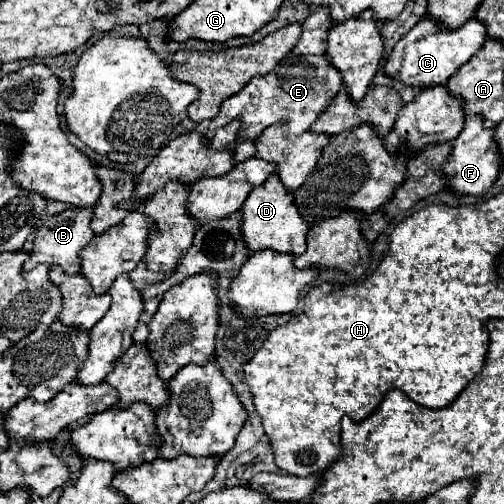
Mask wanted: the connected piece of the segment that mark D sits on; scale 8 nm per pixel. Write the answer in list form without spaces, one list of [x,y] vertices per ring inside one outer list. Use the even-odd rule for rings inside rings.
[[[270,175],[266,183],[256,187],[242,207],[242,225],[240,233],[244,235],[244,245],[248,251],[262,251],[272,249],[276,253],[288,253],[288,255],[302,255],[306,251],[306,233],[308,223],[300,217],[292,193],[284,189],[280,179],[276,175]]]

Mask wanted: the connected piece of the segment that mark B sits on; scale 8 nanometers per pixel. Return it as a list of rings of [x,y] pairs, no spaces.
[[[68,207],[66,211],[48,217],[34,233],[34,241],[32,241],[32,251],[30,251],[30,259],[24,261],[24,269],[34,269],[38,263],[46,263],[46,265],[60,265],[64,269],[66,275],[78,275],[80,273],[80,257],[78,251],[82,247],[86,247],[92,239],[94,233],[90,229],[90,219],[92,219],[94,211],[90,207]]]

